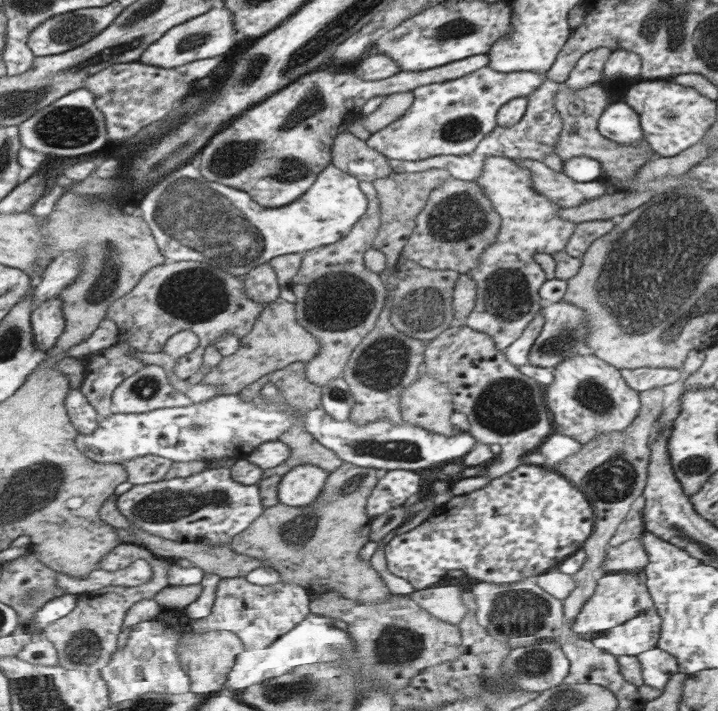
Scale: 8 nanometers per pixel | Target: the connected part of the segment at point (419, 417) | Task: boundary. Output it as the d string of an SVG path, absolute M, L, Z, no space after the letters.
M421 372L421 378L417 378L417 382L413 382L407 390L403 390L401 394L401 416L403 416L403 422L405 424L411 424L411 426L417 426L417 428L423 428L427 432L433 432L433 434L439 434L439 436L457 436L461 434L461 430L453 430L453 414L457 414L455 406L451 404L451 392L445 384L439 384L437 380L425 376Z

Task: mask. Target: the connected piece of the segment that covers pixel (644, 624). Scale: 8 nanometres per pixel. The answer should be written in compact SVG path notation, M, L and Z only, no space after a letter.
M653 608L647 612L623 622L621 626L613 626L609 630L597 632L589 642L595 648L601 648L615 658L619 656L639 656L645 650L651 650L659 642L661 618Z

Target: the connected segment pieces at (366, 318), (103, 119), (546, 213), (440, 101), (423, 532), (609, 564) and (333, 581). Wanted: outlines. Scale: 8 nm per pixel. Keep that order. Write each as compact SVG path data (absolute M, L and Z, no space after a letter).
M361 182L361 192L367 196L367 210L365 214L353 224L349 234L341 242L333 242L329 246L311 248L301 258L301 268L287 284L289 290L295 294L295 318L299 324L317 336L321 350L313 362L305 364L305 376L311 384L327 386L331 380L343 378L345 364L353 350L369 336L369 332L377 326L381 302L385 290L377 272L371 272L365 264L365 254L371 242L375 240L379 226L381 226L381 212L375 182Z
M83 88L73 94L67 94L65 98L57 100L49 108L37 112L33 118L23 122L21 138L23 138L23 148L73 160L103 148L109 138L109 124L105 112L101 110L101 106L97 106L97 96L93 94L93 90Z
M487 158L483 174L475 182L493 202L495 212L501 214L501 228L497 242L479 256L477 268L467 272L467 278L477 282L477 296L475 308L463 320L463 326L489 334L497 348L507 350L539 310L537 288L543 286L547 278L537 264L537 254L553 256L563 252L569 238L577 232L577 224L561 218L563 208L533 188L531 170L509 158Z
M485 66L485 68L479 68L471 74L455 78L453 82L437 82L437 84L419 86L417 90L411 90L411 94L415 98L411 108L397 122L393 122L389 128L371 134L365 142L369 148L387 156L387 160L391 158L391 160L419 162L419 160L427 160L427 158L437 158L441 154L467 156L469 152L473 152L479 146L481 140L487 140L493 134L493 130L497 128L497 112L499 110L507 102L511 102L513 98L533 94L541 86L541 82L543 82L543 74L535 74L535 72L503 74L503 72L495 72L493 68Z
M519 466L513 474L493 478L471 494L451 498L435 508L429 520L387 542L385 568L405 578L415 592L431 588L449 570L461 570L487 584L521 582L541 576L557 560L575 554L593 534L593 526L595 512L577 486L543 466Z
M635 538L635 540L629 540L629 542L623 542L615 548L607 548L607 556L605 556L605 562L601 566L601 570L605 574L619 574L619 572L639 572L647 566L647 552L643 550L643 544L641 544L641 538Z
M291 426L287 434L279 438L289 446L289 458L279 464L279 468L265 470L263 478L271 474L285 476L297 466L319 466L329 472L329 482L325 482L325 494L317 498L317 502L307 508L293 508L285 504L277 504L273 508L265 508L265 514L257 518L243 534L237 534L231 540L233 552L255 558L263 568L273 568L275 572L285 574L283 582L297 582L305 570L305 590L309 602L319 600L321 596L337 596L343 600L353 600L361 606L379 606L385 604L391 596L381 576L371 570L367 560L359 558L359 550L365 546L365 532L369 528L371 518L367 516L367 498L373 492L379 478L385 474L375 468L359 468L353 464L343 464L341 458L321 442L317 442L303 426Z

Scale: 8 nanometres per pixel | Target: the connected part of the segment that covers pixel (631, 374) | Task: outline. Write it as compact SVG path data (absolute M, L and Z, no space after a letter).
M639 368L639 370L621 370L621 376L633 390L649 392L649 390L657 390L665 384L675 382L683 374L671 368L665 368L665 370L663 368Z

